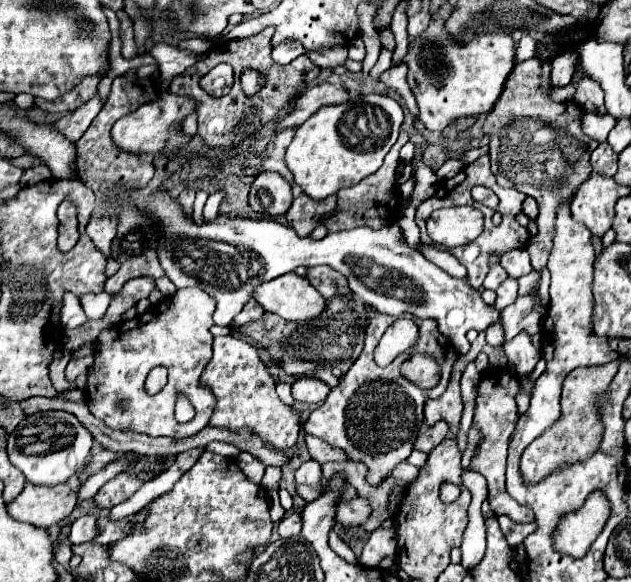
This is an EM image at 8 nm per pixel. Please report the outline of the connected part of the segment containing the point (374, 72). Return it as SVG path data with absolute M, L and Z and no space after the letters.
M382 48L378 62L376 62L374 68L370 70L370 78L372 78L372 80L378 80L378 76L380 76L382 72L386 72L390 66L392 66L392 52L386 50L386 48Z

